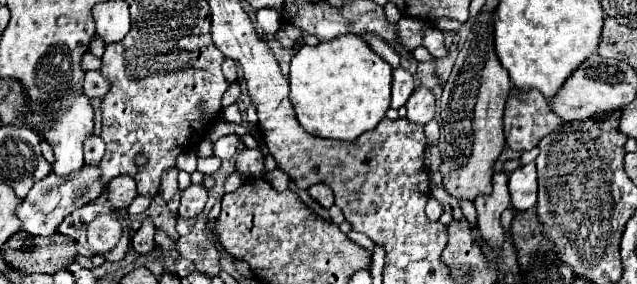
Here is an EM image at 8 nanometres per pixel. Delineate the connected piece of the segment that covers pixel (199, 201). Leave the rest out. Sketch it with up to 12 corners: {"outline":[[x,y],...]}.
{"outline":[[202,184],[182,192],[178,216],[196,218],[204,210],[208,192]]}

